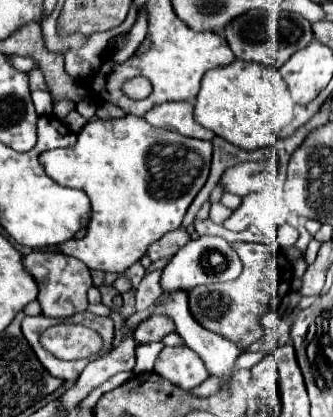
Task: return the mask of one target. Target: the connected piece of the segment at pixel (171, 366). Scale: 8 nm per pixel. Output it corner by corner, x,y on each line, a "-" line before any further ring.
165,347
159,353
153,371
181,389
193,389
209,377
203,361
189,347

